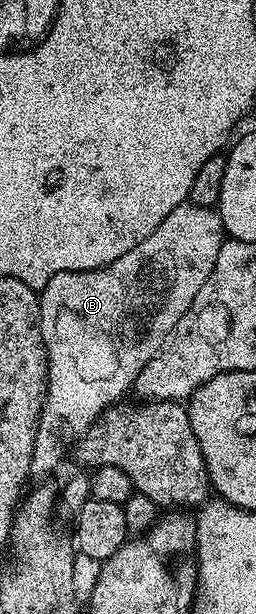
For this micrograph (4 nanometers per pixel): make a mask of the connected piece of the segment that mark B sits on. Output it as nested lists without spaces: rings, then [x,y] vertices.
[[[184,203],[178,205],[173,211],[169,211],[169,215],[165,215],[165,219],[161,219],[157,231],[153,231],[153,235],[149,235],[149,239],[141,239],[141,243],[137,243],[137,247],[133,247],[133,251],[125,251],[125,255],[121,255],[121,259],[113,259],[113,263],[100,269],[90,269],[80,273],[61,271],[61,275],[53,275],[53,279],[49,279],[49,283],[45,283],[45,287],[39,293],[39,326],[43,336],[43,345],[47,348],[47,396],[43,398],[43,410],[39,416],[39,426],[33,439],[32,478],[50,478],[47,476],[63,461],[63,448],[66,447],[67,441],[69,445],[82,437],[104,411],[126,398],[123,396],[129,393],[129,390],[134,386],[137,375],[141,375],[143,368],[157,356],[163,344],[166,343],[167,336],[173,331],[173,327],[177,327],[181,315],[185,315],[185,311],[189,311],[193,299],[197,299],[197,291],[201,291],[201,287],[205,287],[205,279],[209,279],[209,275],[213,275],[213,263],[217,263],[217,255],[221,251],[224,240],[223,224],[214,208],[206,209],[200,205]]]

